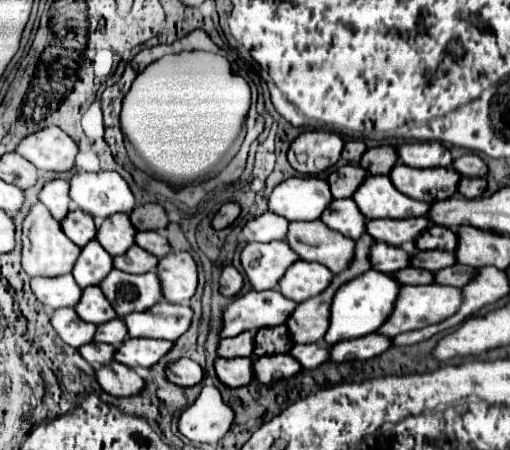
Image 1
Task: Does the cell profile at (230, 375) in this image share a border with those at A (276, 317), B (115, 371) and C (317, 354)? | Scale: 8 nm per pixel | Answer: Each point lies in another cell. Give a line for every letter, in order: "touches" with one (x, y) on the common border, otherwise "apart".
A: apart
B: apart
C: apart

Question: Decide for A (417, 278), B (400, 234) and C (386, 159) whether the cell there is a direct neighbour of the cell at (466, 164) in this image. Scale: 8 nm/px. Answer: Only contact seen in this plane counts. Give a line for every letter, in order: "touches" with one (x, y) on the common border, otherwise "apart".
A: apart
B: apart
C: apart

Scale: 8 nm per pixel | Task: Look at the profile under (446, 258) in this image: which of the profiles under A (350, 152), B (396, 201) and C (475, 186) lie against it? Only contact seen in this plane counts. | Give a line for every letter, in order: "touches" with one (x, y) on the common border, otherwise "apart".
A: apart
B: apart
C: apart

